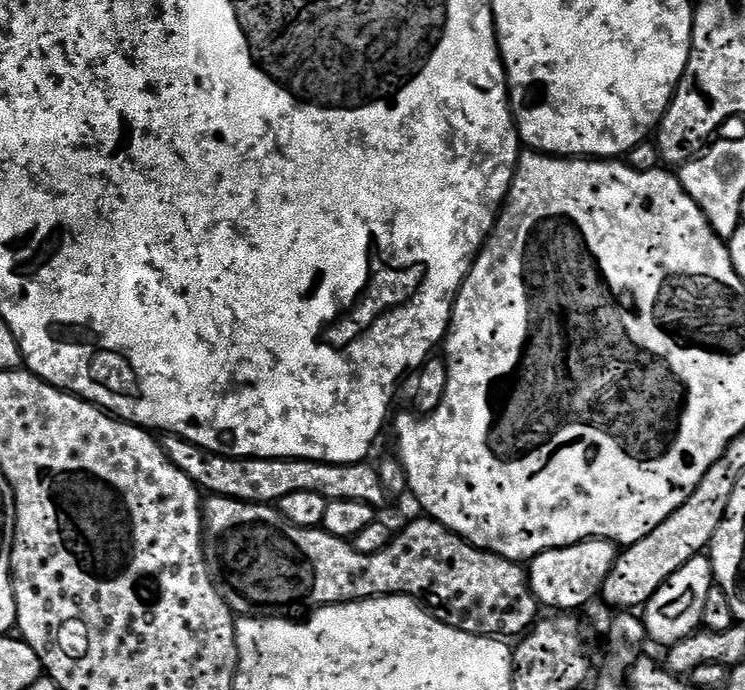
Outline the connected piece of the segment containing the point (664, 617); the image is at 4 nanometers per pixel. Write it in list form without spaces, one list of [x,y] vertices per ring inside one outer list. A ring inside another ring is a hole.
[[[701,554],[690,558],[682,570],[674,570],[656,593],[648,599],[642,609],[644,631],[647,639],[657,640],[663,646],[671,646],[679,640],[691,636],[702,625],[702,609],[706,606],[706,597],[714,587],[712,561],[707,555]]]

